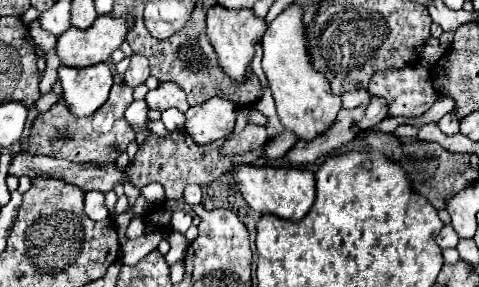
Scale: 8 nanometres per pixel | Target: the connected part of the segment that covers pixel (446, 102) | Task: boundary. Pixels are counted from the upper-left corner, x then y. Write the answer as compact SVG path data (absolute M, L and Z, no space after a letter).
M440 96L438 100L436 100L436 104L434 104L434 108L428 112L428 114L424 114L424 118L422 118L422 124L424 122L438 122L448 110L452 110L454 108L454 98L452 96Z

